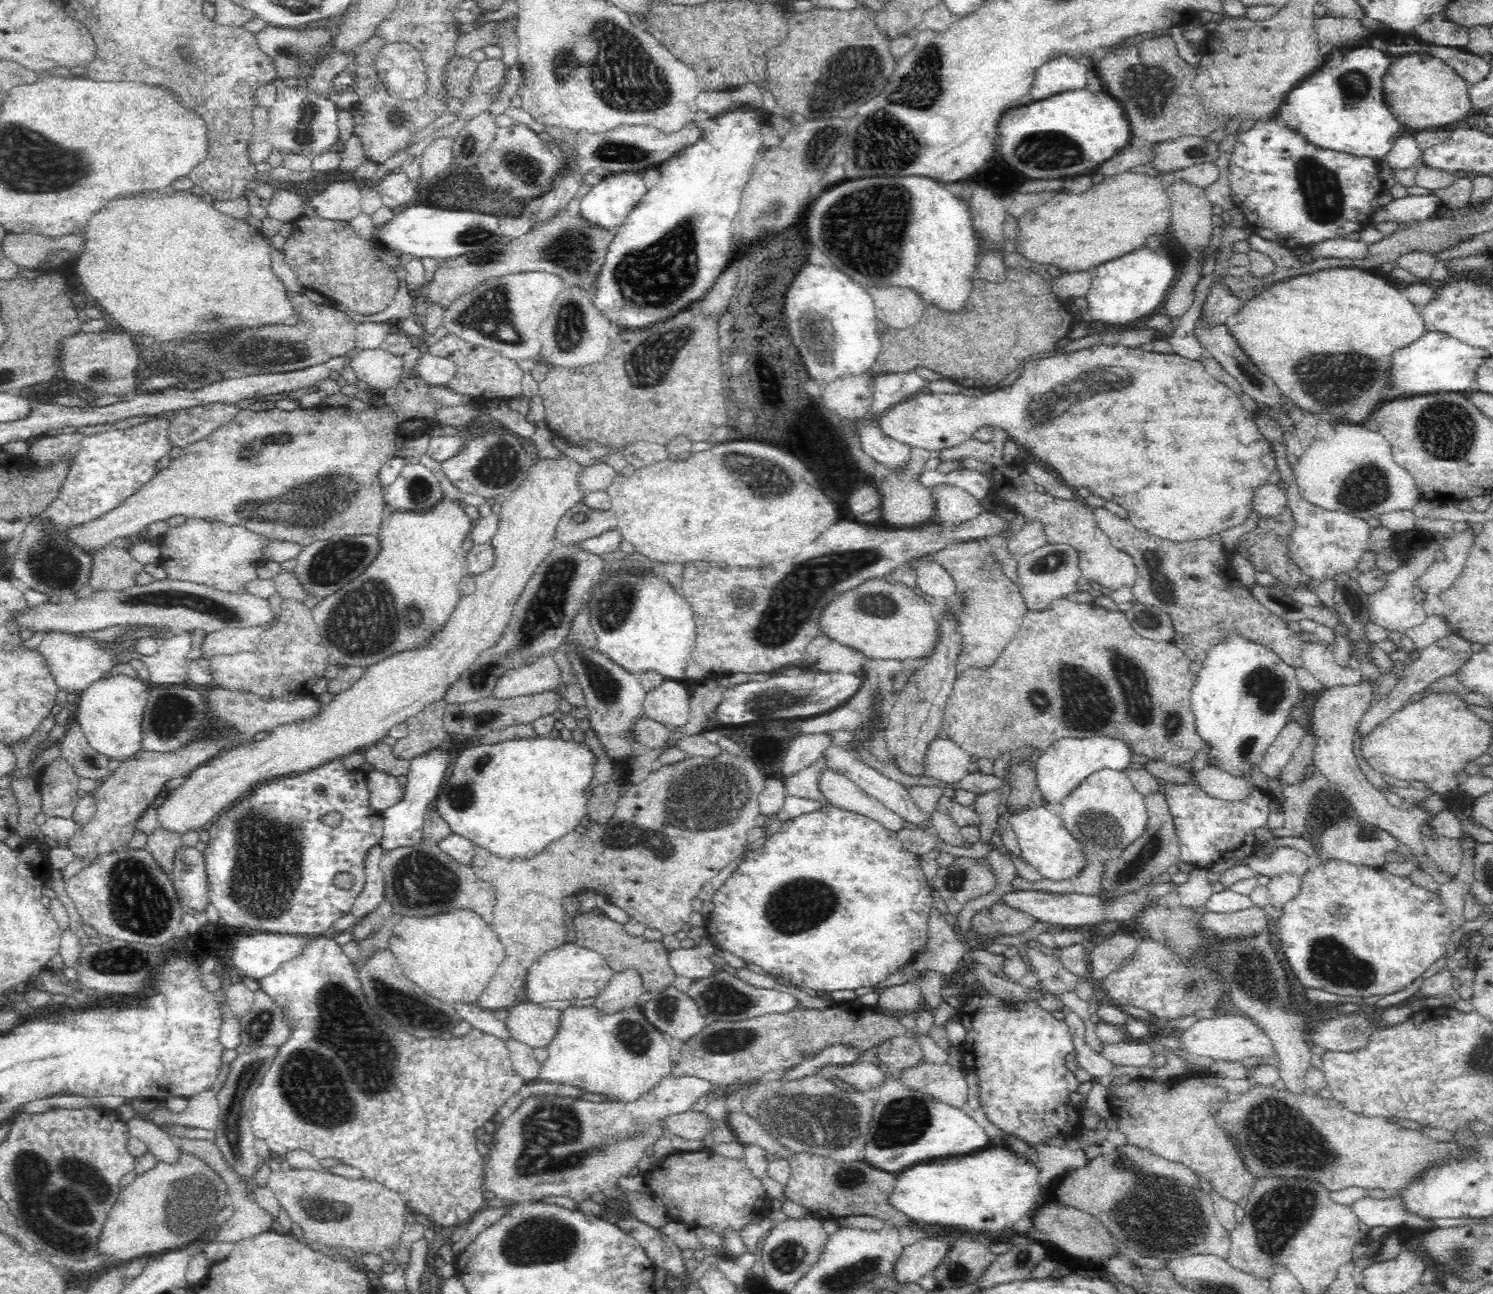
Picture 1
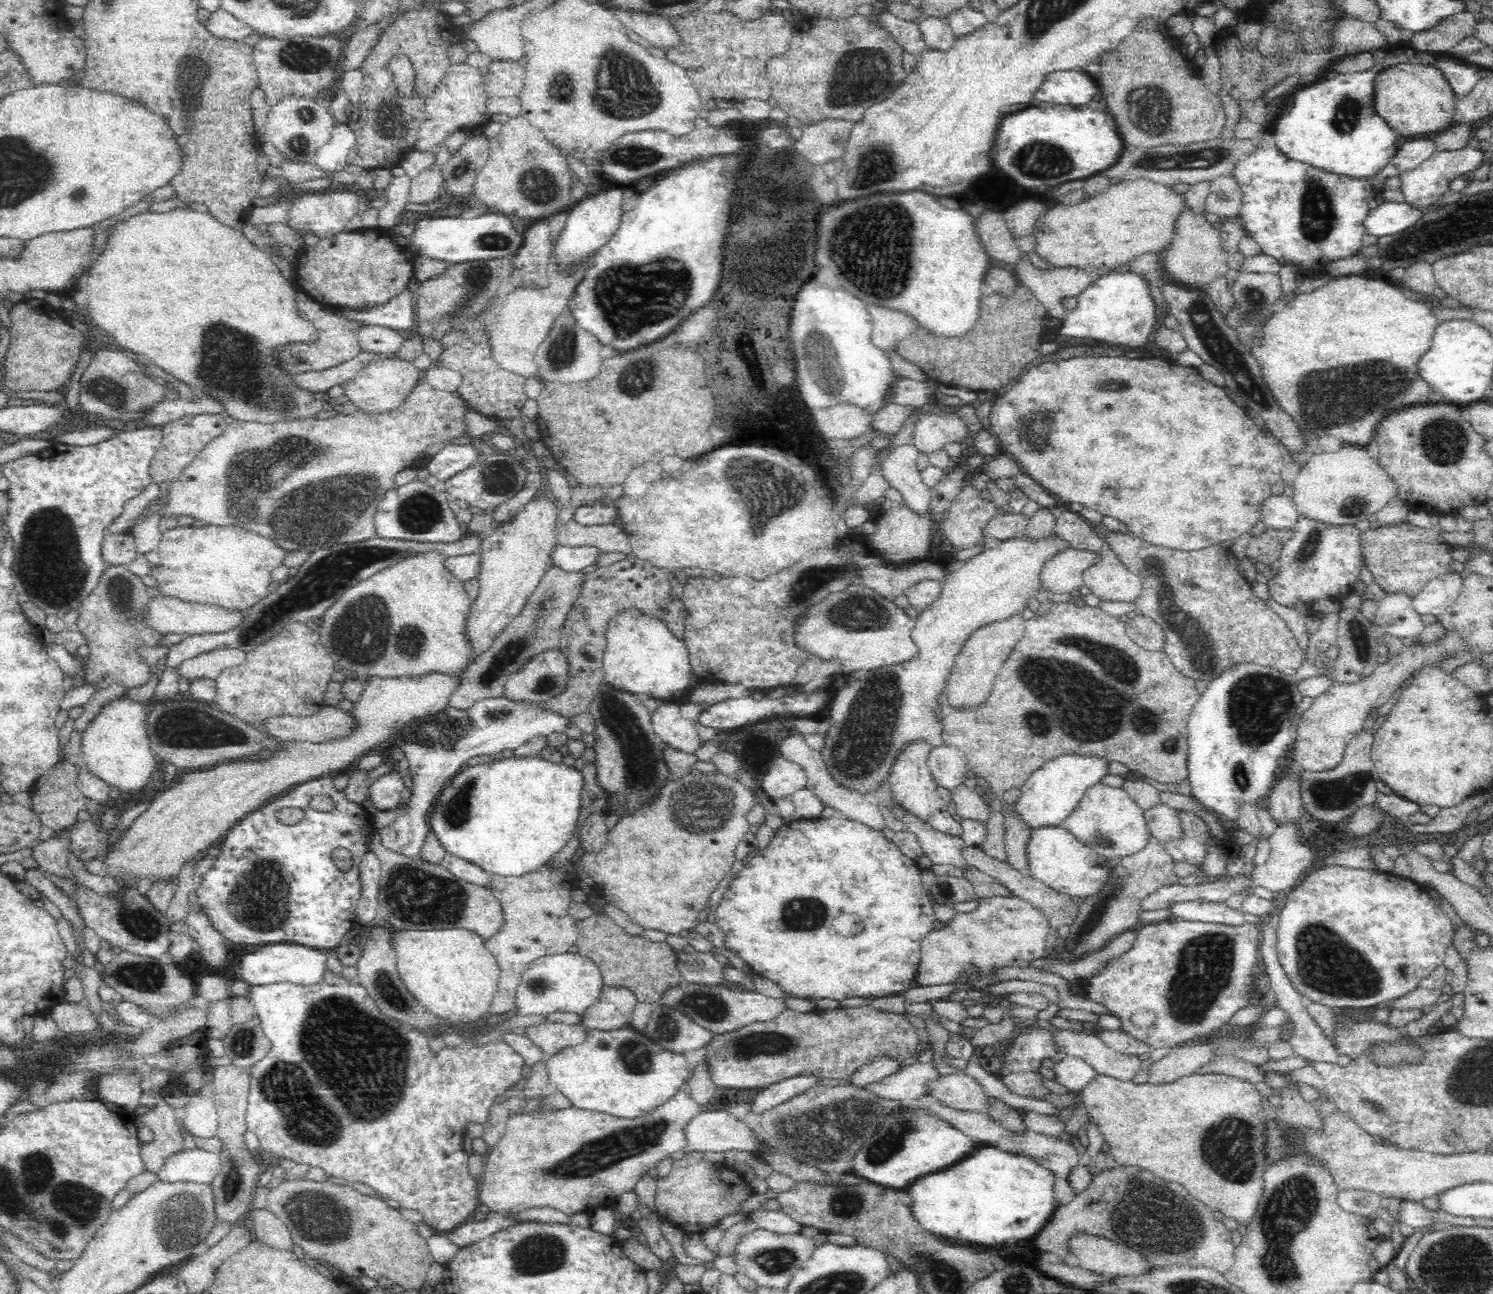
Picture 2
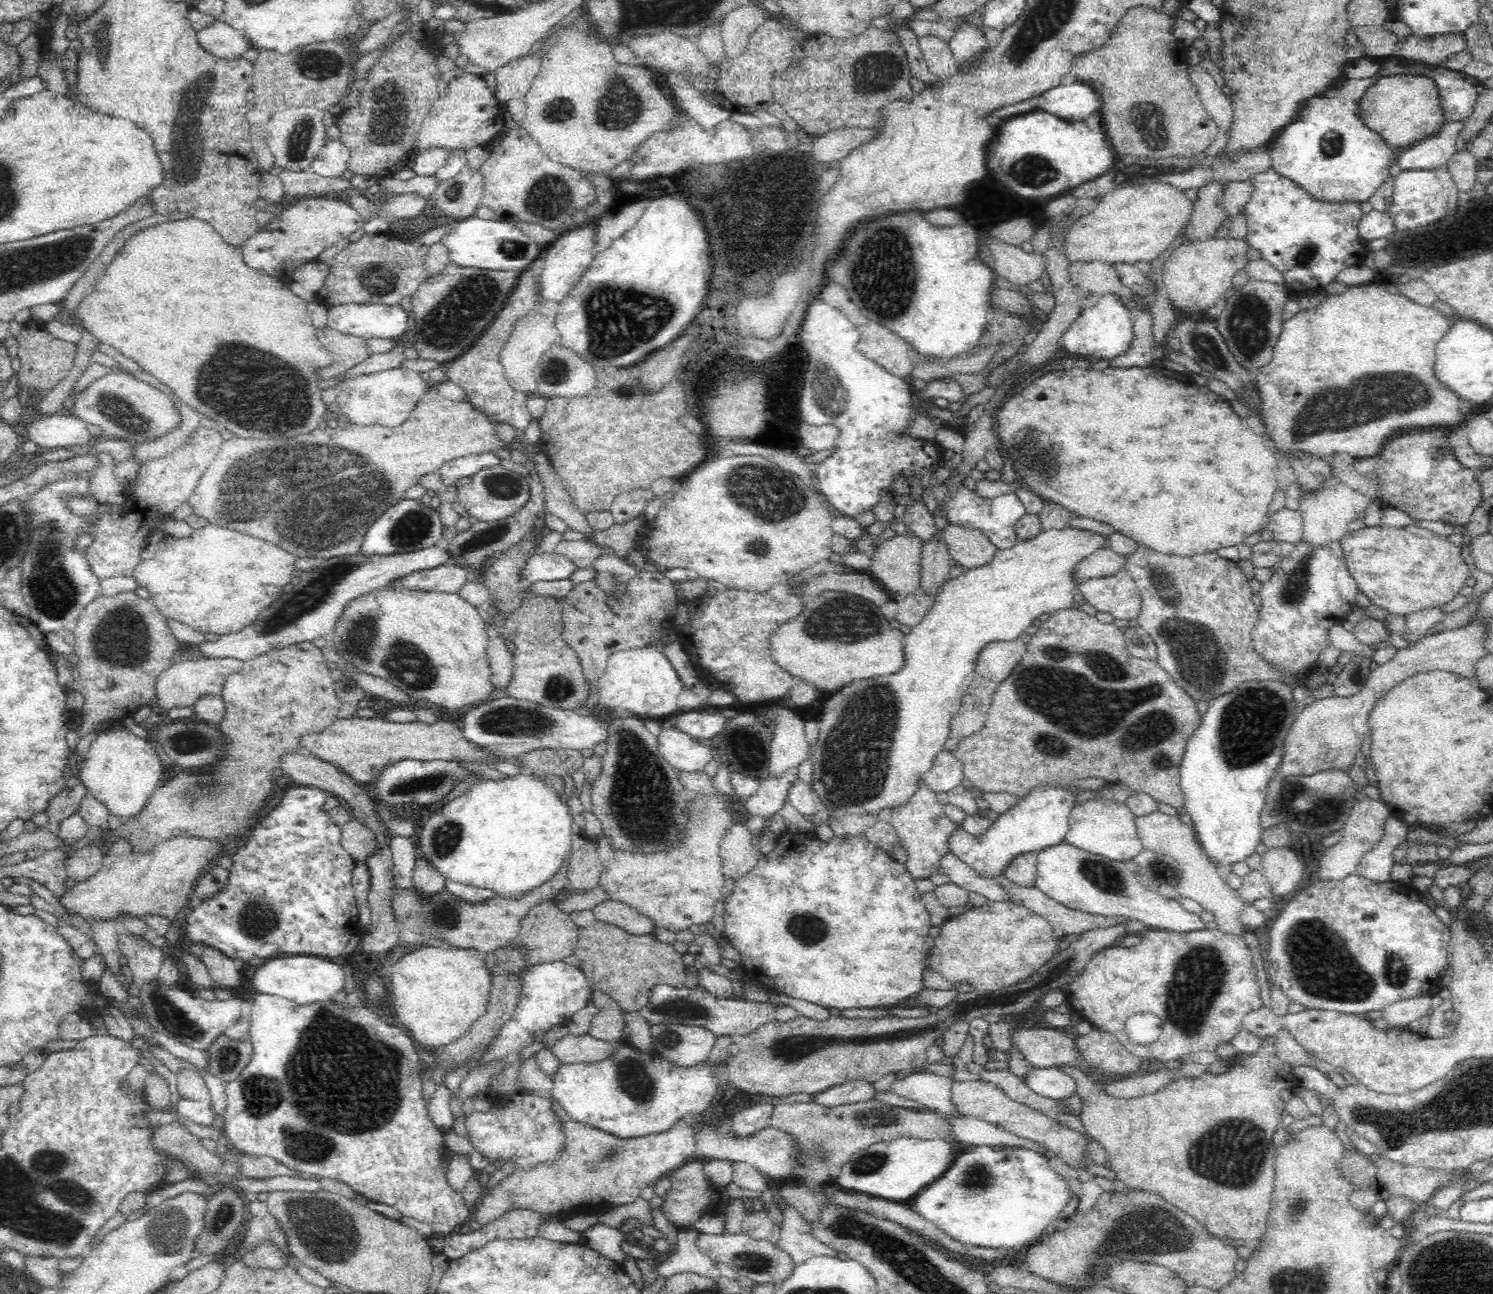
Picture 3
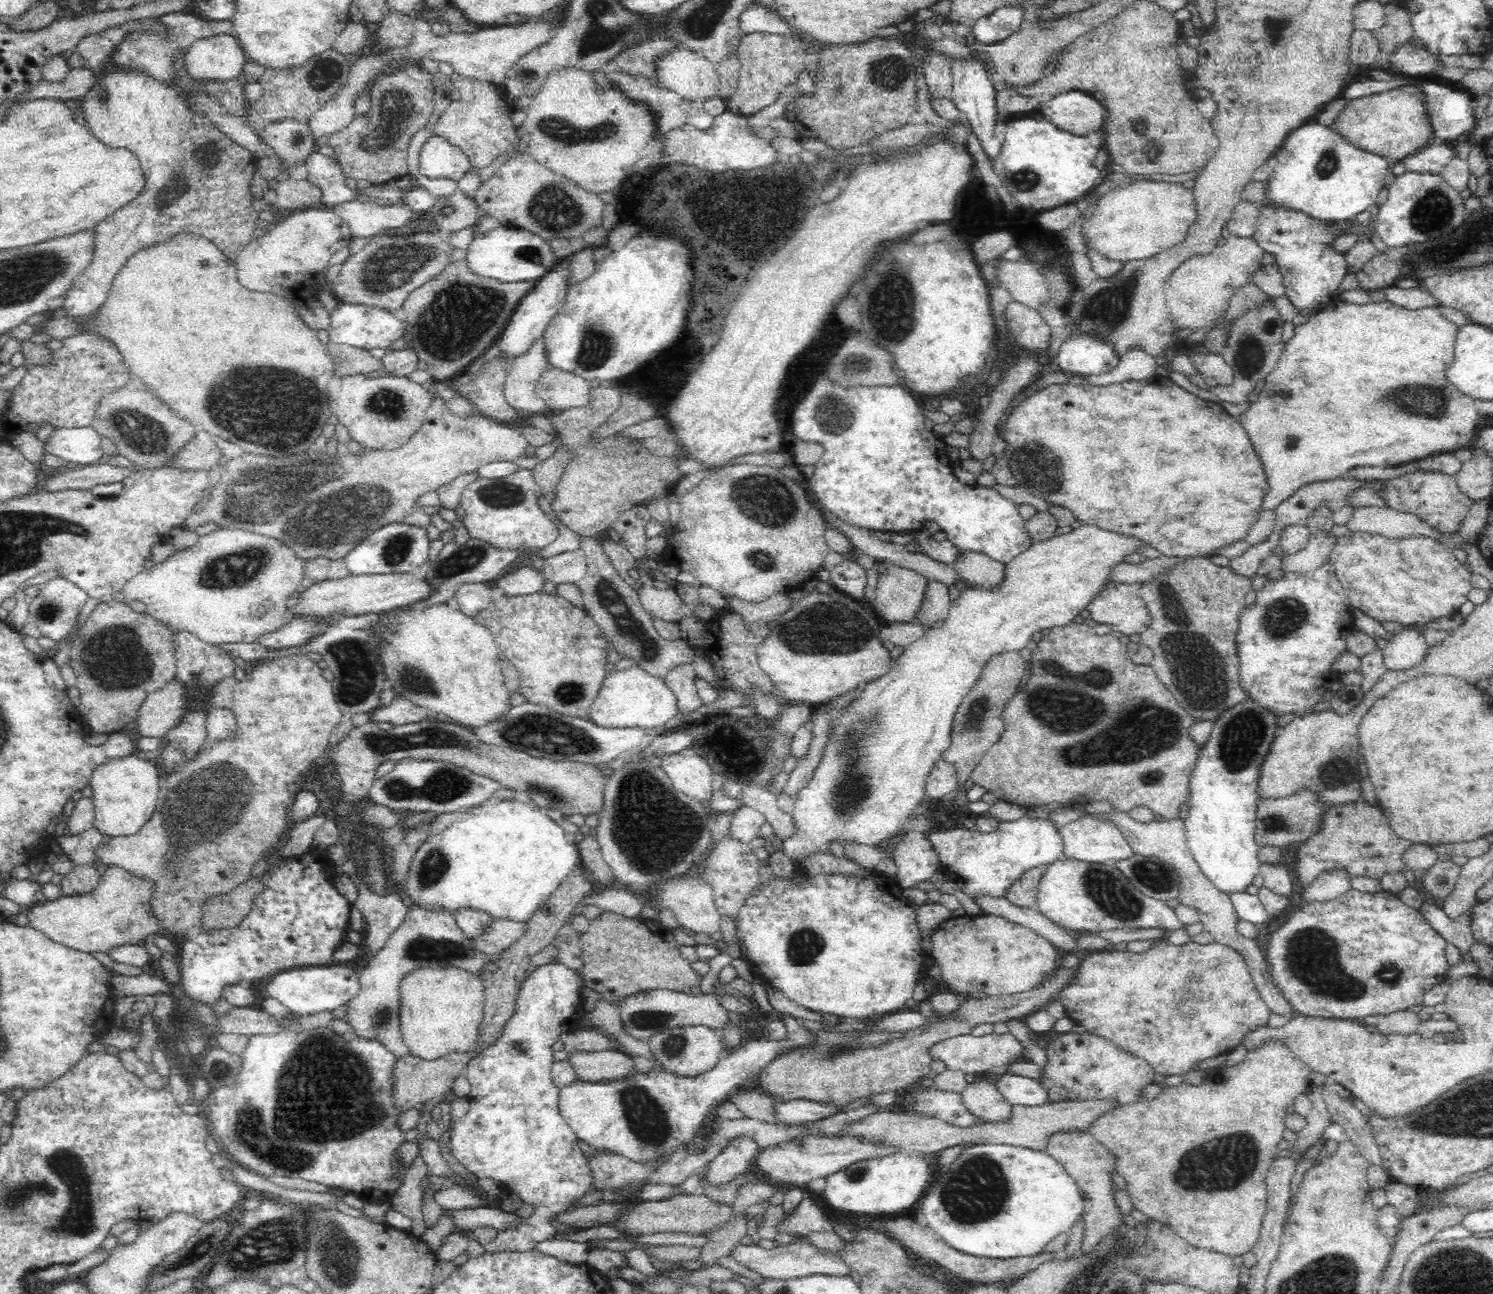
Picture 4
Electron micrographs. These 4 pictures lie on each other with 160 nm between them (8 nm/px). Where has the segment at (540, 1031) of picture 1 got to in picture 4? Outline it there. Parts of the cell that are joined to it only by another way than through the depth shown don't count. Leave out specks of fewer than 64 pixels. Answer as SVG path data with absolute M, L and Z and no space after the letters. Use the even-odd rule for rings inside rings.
M616 1048L572 1051L566 1059L577 1078L583 1081L607 1081L627 1075L632 1069L632 1056Z

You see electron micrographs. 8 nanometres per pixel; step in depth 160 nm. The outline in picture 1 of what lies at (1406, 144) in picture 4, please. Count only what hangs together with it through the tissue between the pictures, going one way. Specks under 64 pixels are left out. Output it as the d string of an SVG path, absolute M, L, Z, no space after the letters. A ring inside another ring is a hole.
M1412 53L1406 56L1397 56L1384 74L1383 85L1384 99L1386 99L1386 104L1392 111L1392 115L1400 121L1400 124L1419 131L1435 126L1449 125L1471 114L1472 101L1470 101L1470 91L1468 91L1471 84L1446 61L1431 54Z

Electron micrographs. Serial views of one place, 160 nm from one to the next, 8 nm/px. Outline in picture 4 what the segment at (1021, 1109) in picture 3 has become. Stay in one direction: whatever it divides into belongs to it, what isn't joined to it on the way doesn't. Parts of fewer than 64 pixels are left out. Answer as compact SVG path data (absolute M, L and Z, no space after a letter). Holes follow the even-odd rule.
M987 1081L971 1082L968 1086L961 1092L961 1099L964 1108L974 1115L976 1118L982 1118L984 1124L993 1123L1010 1123L1012 1118L1012 1103L998 1091L996 1085L988 1083ZM1066 1131L1050 1133L1045 1142L1045 1151L1060 1163L1064 1172L1072 1177L1076 1186L1084 1192L1087 1209L1082 1214L1084 1232L1082 1251L1089 1251L1106 1233L1109 1233L1120 1221L1122 1215L1115 1203L1111 1172L1115 1170L1113 1156L1088 1131Z

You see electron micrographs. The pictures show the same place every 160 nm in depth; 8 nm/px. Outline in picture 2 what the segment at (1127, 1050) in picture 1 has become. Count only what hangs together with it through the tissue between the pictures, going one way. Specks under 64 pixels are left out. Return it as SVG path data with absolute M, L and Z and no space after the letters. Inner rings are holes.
M1054 1030L1058 1052L1084 1058L1100 1075L1132 1081L1140 1072L1142 1060L1134 1053L1114 1051L1095 1032L1077 1033L1074 1030Z

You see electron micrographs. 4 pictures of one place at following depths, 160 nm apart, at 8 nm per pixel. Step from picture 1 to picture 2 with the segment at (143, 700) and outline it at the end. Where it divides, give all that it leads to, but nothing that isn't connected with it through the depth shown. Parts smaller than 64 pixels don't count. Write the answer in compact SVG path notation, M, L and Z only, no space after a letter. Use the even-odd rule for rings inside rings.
M125 691L118 700L106 702L81 732L80 754L88 769L100 775L108 786L118 788L122 794L129 795L139 789L159 762L151 751L147 735L148 707L146 702L132 700Z

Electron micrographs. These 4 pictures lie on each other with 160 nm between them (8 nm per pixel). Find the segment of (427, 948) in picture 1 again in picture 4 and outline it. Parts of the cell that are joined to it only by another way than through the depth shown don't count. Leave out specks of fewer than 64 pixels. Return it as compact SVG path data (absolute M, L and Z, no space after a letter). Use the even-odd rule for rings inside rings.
M440 966L440 968L414 968L410 972L406 972L402 978L400 978L400 983L398 983L398 992L400 995L399 1000L399 1021L400 1028L402 1031L402 1036L404 1037L404 1043L408 1045L410 1049L410 1054L420 1057L421 1059L434 1060L435 1058L443 1057L452 1051L467 1051L471 1049L475 1040L477 1039L477 1032L480 1021L482 1020L483 1008L485 1005L484 995L484 985L479 974L473 974L469 970L464 968L455 968L455 966Z

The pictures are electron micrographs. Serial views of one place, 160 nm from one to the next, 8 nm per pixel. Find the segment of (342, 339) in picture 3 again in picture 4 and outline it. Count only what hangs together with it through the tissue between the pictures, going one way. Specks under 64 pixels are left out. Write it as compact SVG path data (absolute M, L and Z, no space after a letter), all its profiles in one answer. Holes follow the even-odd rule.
M329 341L325 346L328 356L332 358L335 365L335 378L342 380L348 376L382 371L380 360L364 348L332 341Z

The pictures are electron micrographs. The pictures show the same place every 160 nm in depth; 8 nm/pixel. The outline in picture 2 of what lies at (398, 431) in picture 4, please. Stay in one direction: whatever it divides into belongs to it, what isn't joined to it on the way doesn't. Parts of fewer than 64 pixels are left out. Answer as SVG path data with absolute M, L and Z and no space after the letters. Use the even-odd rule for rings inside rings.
M380 358L362 366L356 375L346 382L343 400L352 401L356 408L362 409L363 412L388 412L410 394L410 390L420 381L421 372L416 369L410 362L398 358Z

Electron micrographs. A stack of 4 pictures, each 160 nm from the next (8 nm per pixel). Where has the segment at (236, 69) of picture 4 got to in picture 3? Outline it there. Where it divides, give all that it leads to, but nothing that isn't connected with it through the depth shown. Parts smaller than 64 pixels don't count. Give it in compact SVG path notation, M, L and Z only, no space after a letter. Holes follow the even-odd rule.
M218 19L210 26L201 28L197 34L200 45L218 57L232 59L251 48L250 40L244 36L242 31L236 30L226 22L220 22Z

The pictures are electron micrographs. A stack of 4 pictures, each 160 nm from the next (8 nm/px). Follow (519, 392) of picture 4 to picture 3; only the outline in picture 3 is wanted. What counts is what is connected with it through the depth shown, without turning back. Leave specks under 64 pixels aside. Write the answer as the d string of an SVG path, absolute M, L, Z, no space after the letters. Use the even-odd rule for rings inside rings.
M539 307L515 318L500 350L500 365L504 368L508 383L519 392L537 395L535 368L550 345L558 338L556 317L541 314Z

